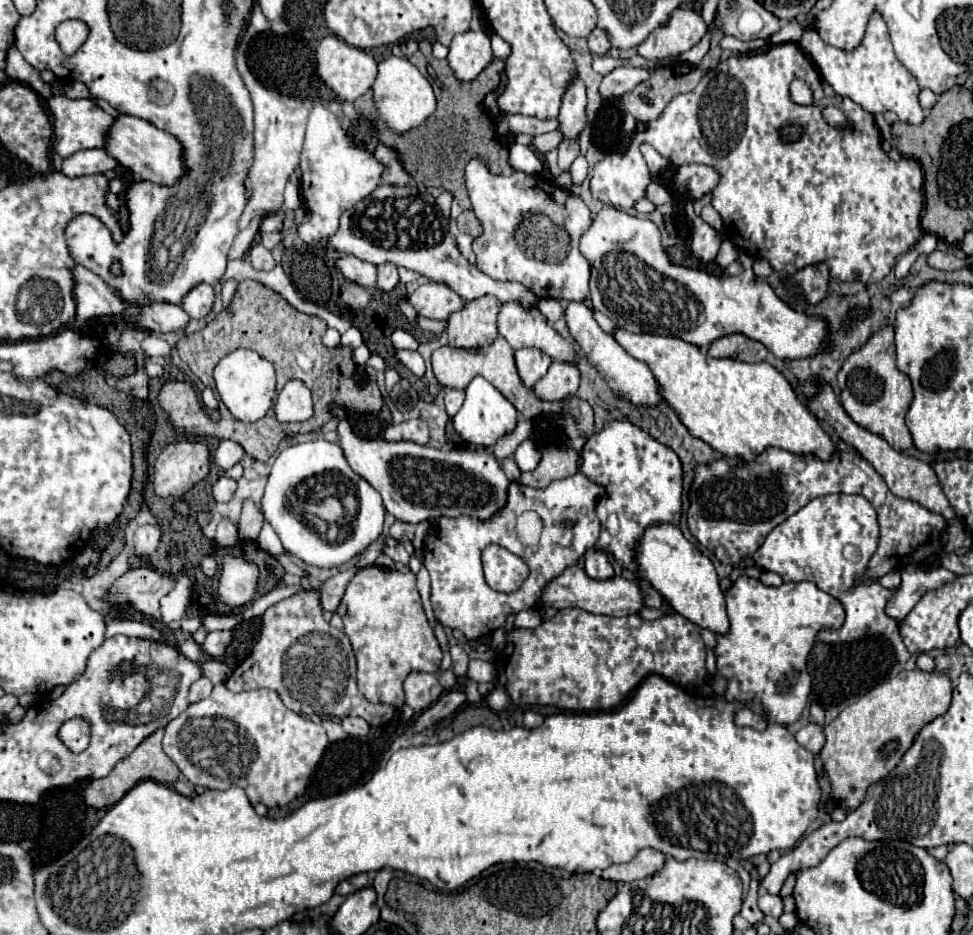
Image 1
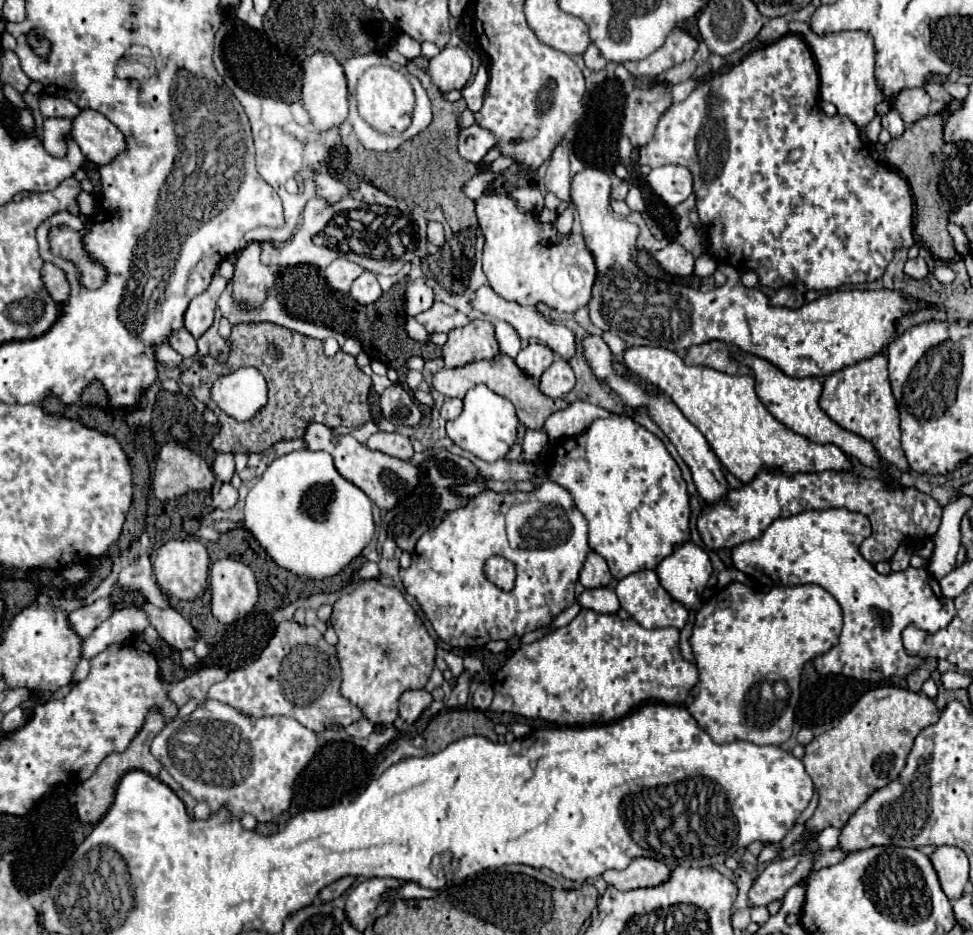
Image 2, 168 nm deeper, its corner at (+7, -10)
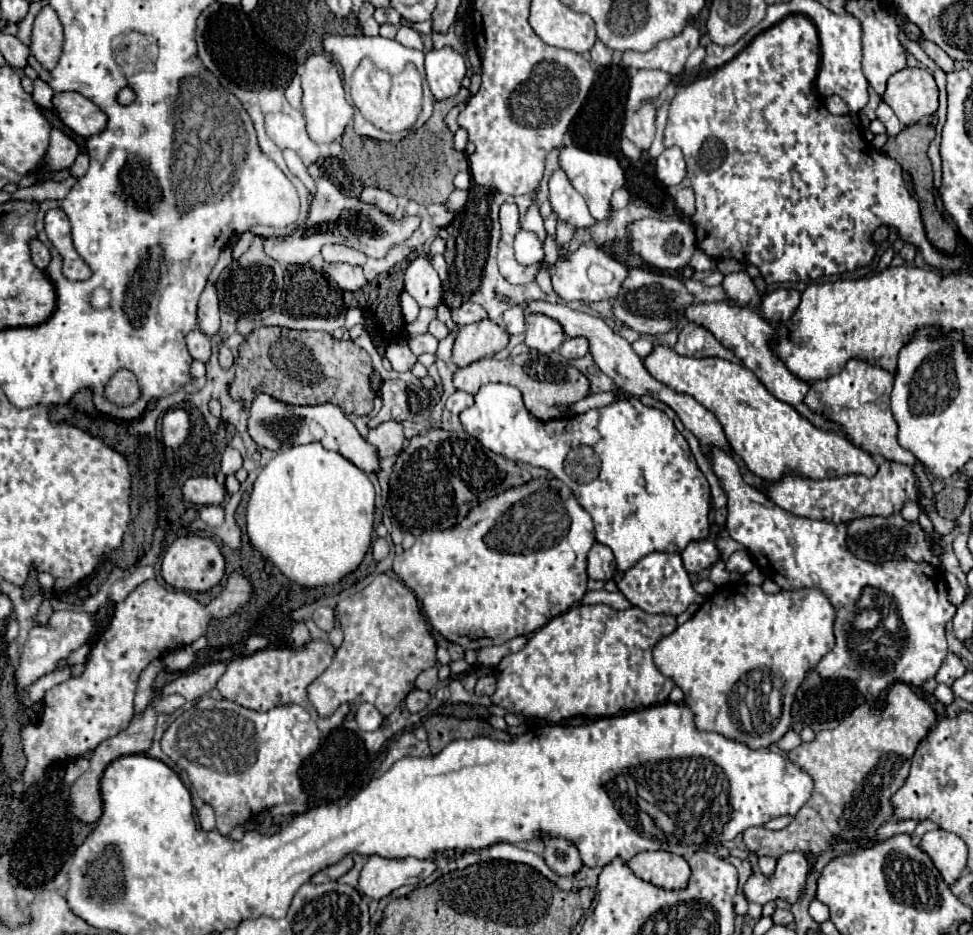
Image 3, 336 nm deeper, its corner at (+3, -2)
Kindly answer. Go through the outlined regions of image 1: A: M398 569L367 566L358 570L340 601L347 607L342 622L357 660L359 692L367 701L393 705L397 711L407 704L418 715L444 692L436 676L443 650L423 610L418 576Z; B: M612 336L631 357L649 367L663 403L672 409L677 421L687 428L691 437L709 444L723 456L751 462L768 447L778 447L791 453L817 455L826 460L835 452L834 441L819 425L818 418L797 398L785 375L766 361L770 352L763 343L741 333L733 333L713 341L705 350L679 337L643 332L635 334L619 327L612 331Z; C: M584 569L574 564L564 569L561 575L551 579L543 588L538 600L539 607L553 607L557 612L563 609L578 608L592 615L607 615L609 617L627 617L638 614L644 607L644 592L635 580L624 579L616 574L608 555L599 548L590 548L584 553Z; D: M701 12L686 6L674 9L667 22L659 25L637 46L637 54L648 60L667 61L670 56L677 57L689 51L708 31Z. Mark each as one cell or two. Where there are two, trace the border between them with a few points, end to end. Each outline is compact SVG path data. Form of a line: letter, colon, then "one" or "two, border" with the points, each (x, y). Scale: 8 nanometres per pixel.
A: two, border (435, 674), (433, 672), (413, 670), (404, 679), (402, 684), (404, 703)
B: two, border (706, 350), (711, 356), (716, 357), (735, 358), (746, 362), (765, 360)
C: two, border (584, 569), (589, 576), (597, 579), (609, 578), (615, 574)
D: one

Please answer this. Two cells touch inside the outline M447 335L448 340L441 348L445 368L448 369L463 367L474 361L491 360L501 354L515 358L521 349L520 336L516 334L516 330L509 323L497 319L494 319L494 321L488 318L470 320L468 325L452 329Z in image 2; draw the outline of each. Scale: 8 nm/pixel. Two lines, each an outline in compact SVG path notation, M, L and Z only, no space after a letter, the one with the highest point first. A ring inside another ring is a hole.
M492 319L470 320L468 325L452 329L447 335L446 344L441 346L445 368L463 367L474 361L491 360L501 355Z
M494 319L494 324L495 339L497 339L499 343L501 354L515 358L521 349L520 336L518 336L516 330L505 321Z

